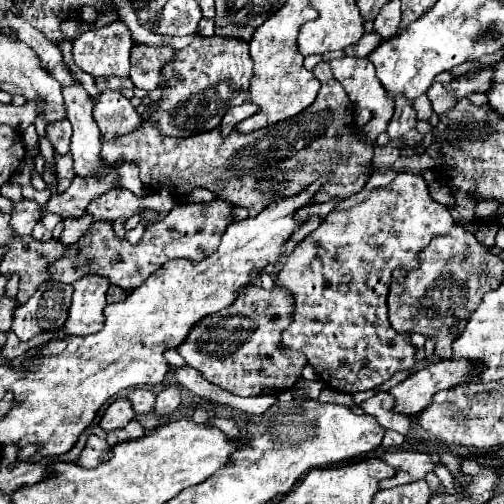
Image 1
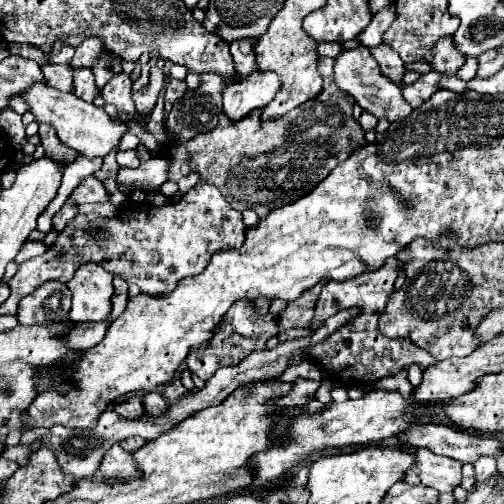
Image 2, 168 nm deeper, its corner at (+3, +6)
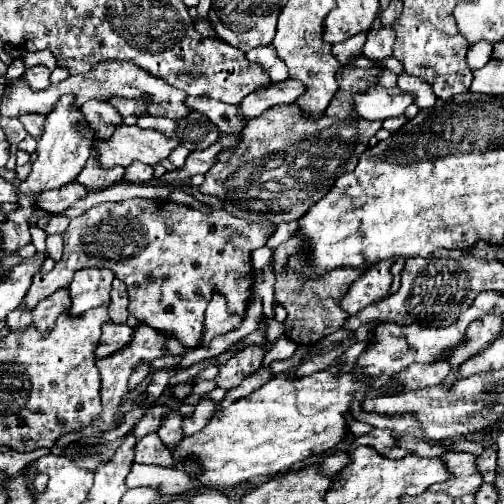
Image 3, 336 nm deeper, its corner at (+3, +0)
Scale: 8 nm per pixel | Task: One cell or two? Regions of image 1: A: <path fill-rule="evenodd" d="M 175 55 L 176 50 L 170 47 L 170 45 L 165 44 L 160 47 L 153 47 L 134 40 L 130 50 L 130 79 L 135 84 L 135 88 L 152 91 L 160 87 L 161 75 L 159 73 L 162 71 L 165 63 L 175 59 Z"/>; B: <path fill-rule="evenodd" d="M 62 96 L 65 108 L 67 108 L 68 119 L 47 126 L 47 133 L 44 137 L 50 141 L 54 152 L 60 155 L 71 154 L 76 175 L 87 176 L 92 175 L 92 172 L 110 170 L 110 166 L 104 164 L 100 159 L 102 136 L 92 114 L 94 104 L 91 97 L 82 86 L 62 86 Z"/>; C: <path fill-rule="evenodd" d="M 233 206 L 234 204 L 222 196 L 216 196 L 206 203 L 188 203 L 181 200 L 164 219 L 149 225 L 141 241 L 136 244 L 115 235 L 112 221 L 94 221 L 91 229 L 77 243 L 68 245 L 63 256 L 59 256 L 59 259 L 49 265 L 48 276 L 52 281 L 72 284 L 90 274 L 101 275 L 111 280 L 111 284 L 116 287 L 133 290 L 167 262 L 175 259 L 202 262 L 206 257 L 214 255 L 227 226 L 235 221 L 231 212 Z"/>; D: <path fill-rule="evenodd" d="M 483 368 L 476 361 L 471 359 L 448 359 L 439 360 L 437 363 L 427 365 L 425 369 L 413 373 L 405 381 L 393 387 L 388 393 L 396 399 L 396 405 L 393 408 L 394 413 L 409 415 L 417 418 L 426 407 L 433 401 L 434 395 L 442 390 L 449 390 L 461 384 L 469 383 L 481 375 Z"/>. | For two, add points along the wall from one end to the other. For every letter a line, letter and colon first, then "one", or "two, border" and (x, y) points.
A: one
B: two, border (68, 119), (71, 125), (70, 152)
C: one
D: one

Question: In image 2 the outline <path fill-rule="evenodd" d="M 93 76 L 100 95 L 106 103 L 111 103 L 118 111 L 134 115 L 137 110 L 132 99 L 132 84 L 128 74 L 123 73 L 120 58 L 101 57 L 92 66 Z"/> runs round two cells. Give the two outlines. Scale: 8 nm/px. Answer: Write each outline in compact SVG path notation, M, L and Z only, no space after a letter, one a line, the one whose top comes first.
M112 56L101 57L96 65L92 66L93 76L95 76L95 82L97 88L102 90L104 85L107 85L108 81L112 80L116 73L123 72L120 58Z
M119 72L108 81L107 85L100 91L101 97L106 103L111 103L118 111L123 111L128 115L134 115L137 110L132 99L133 82L128 74Z

